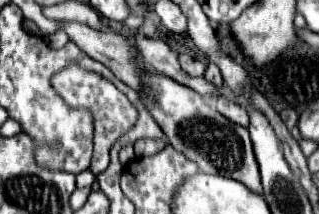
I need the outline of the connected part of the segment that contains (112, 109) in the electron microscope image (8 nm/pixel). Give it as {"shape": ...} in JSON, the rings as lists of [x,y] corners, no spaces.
{"shape":[[[65,68],[65,72],[59,72],[53,76],[53,88],[63,96],[63,100],[73,108],[89,108],[95,118],[95,152],[91,159],[89,169],[97,176],[109,166],[109,150],[121,136],[127,133],[137,122],[137,110],[127,100],[123,92],[119,92],[109,80],[103,76],[97,76],[95,72],[85,72],[83,68]]]}

